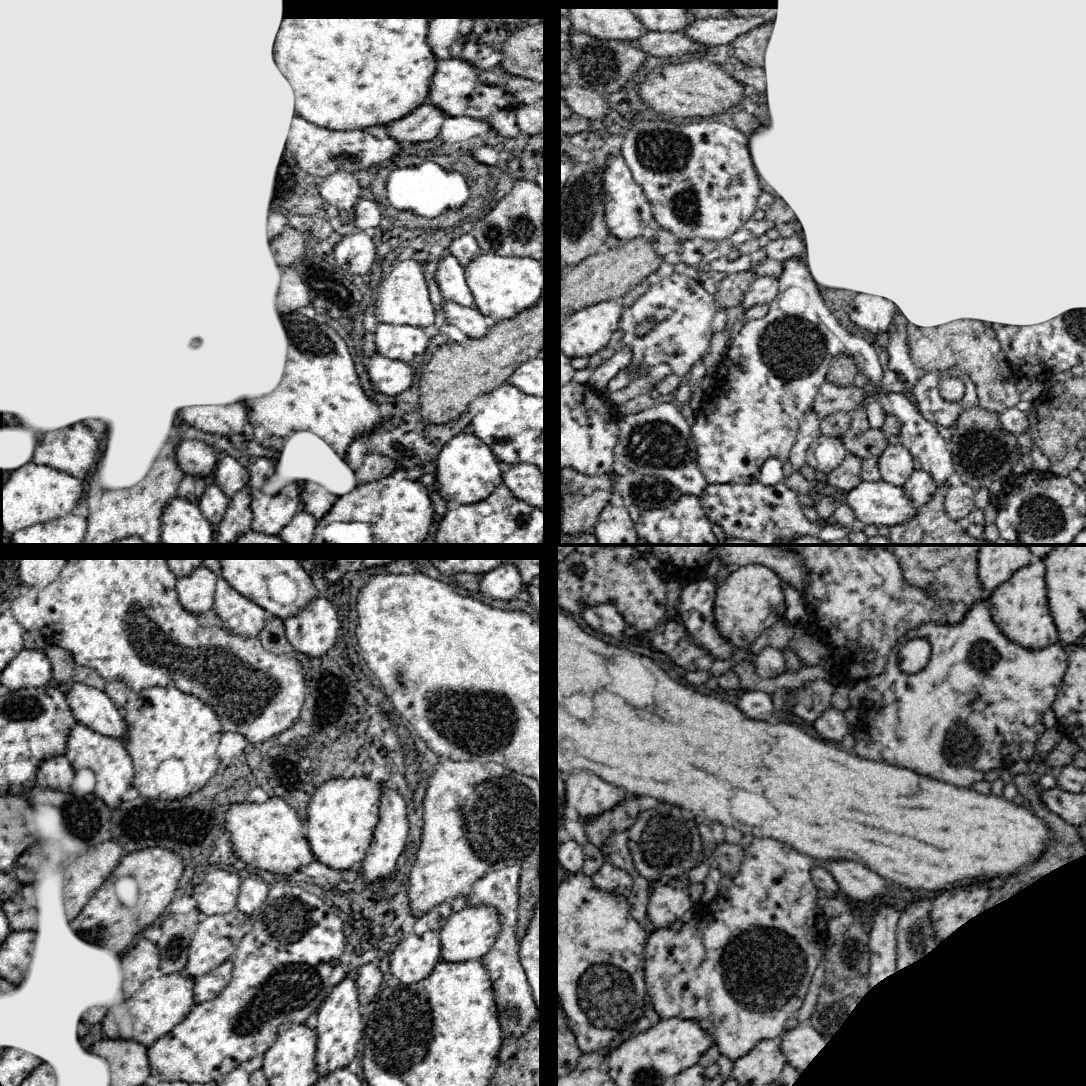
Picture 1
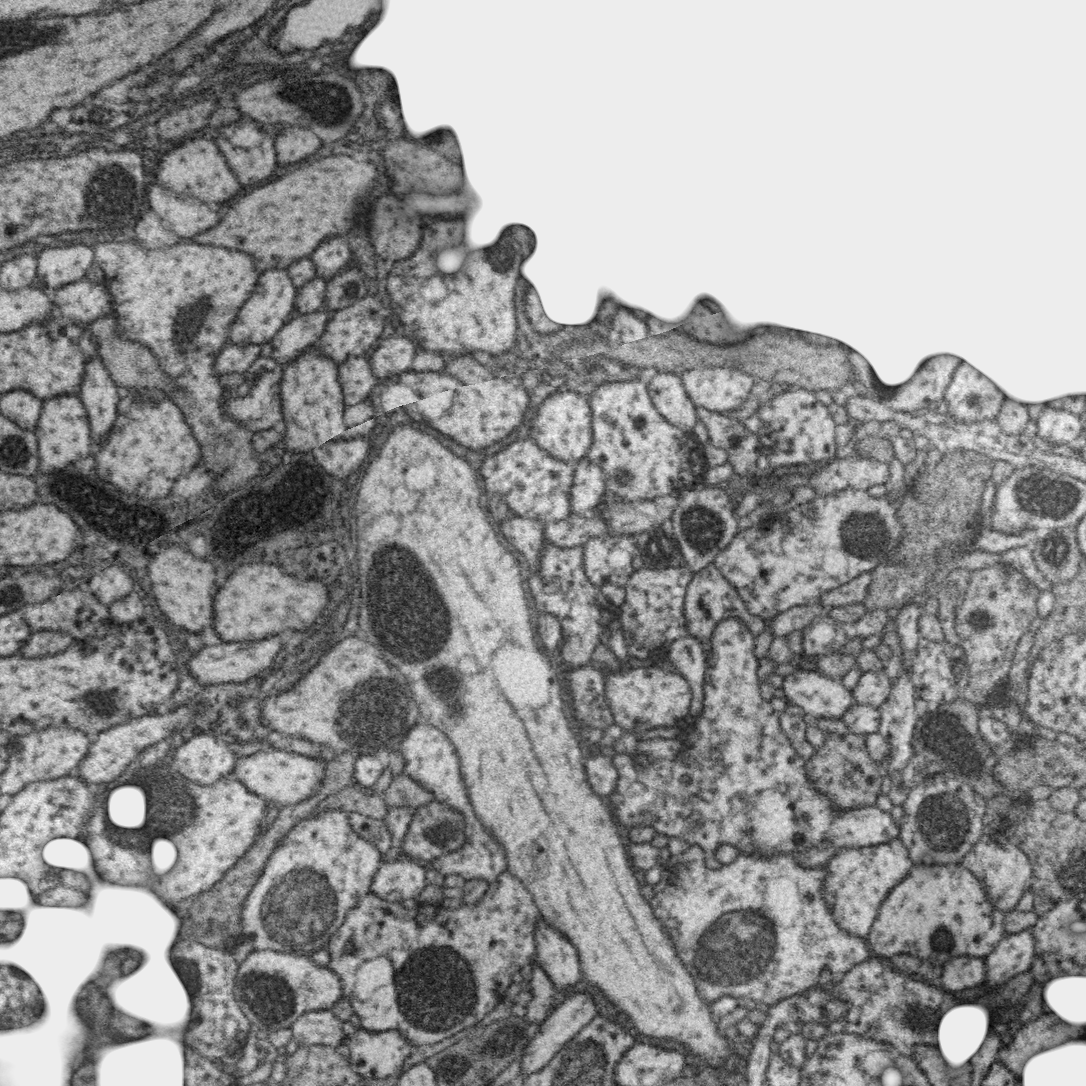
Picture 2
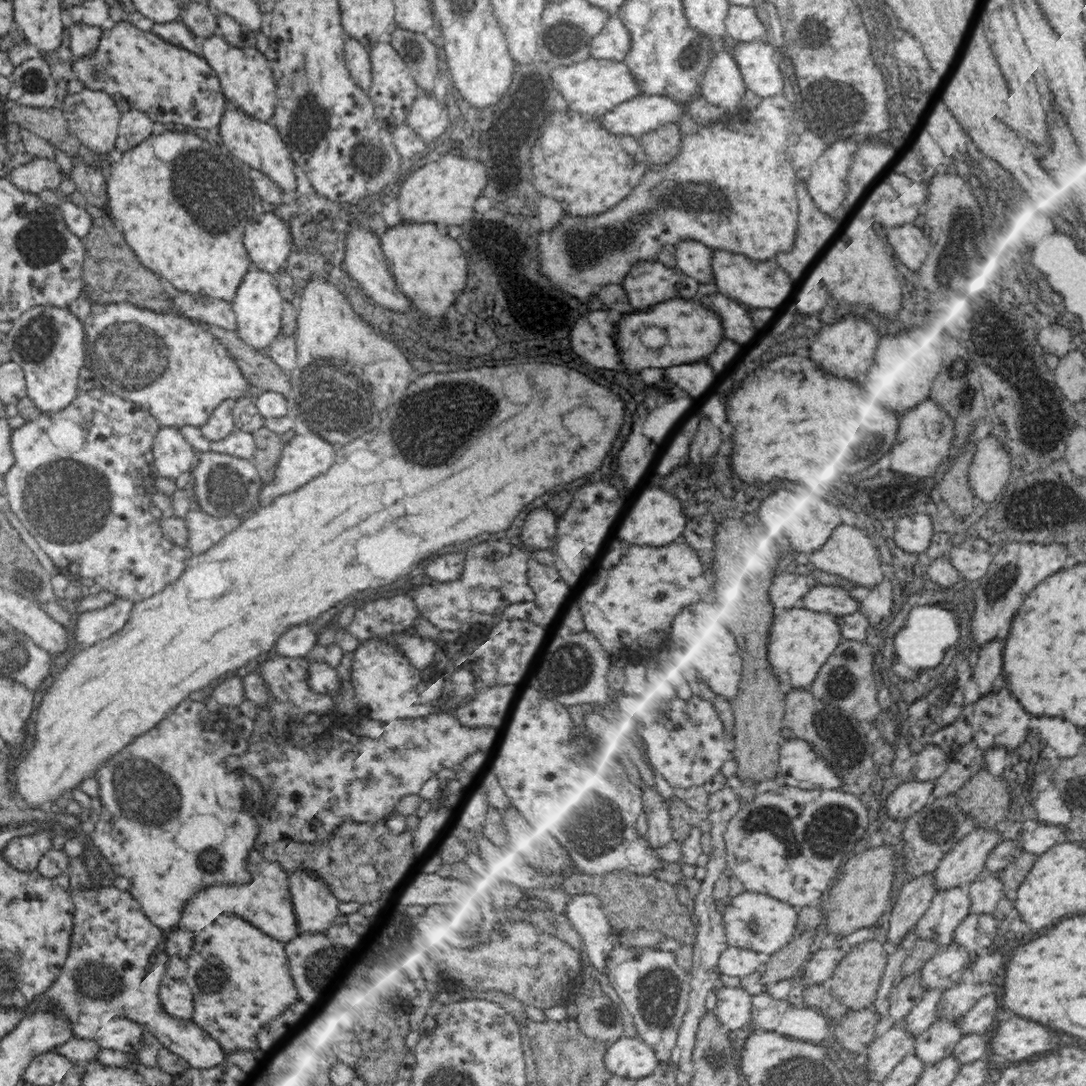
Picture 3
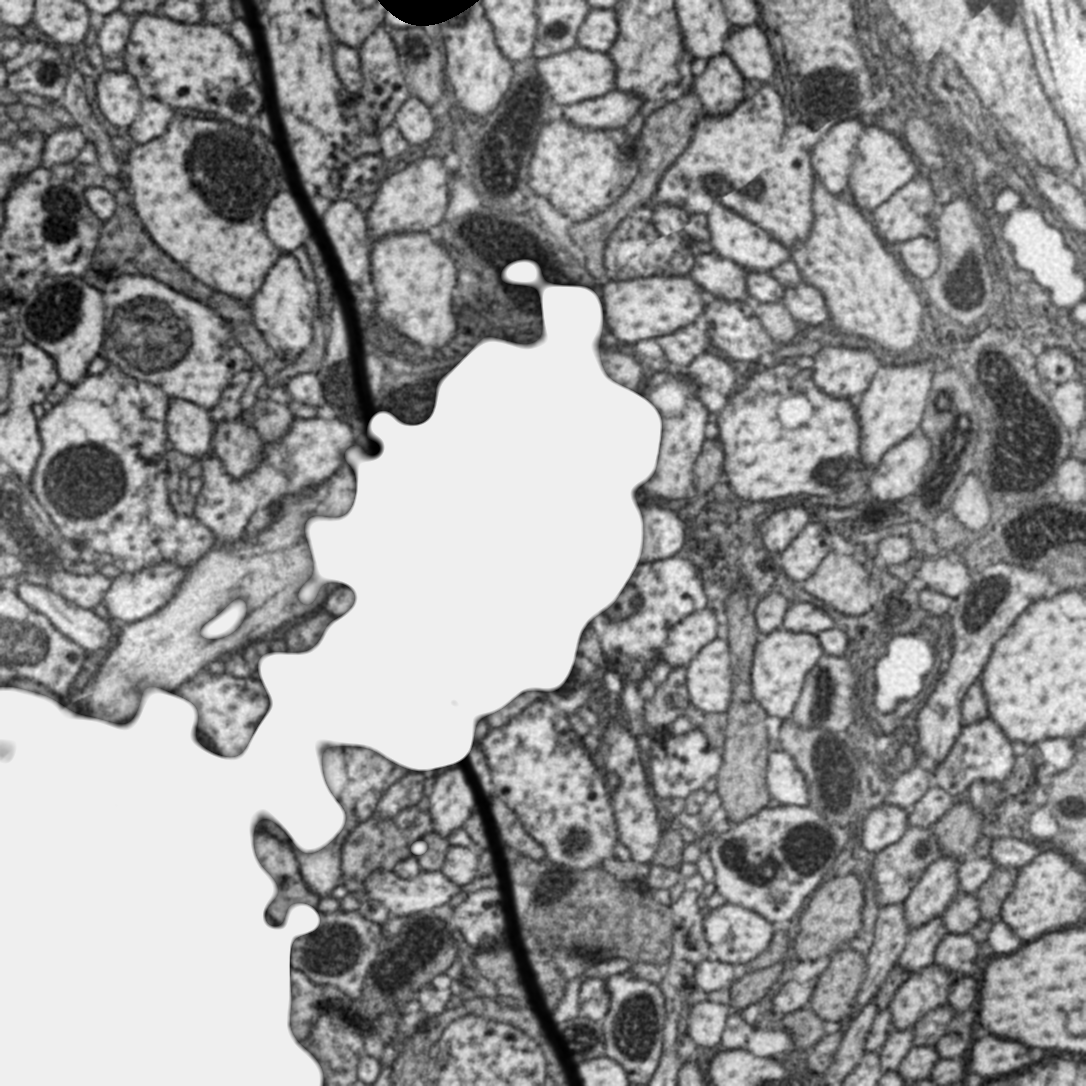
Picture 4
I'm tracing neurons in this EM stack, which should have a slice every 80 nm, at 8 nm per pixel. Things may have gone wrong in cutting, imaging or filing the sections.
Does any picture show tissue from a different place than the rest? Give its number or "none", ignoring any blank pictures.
none

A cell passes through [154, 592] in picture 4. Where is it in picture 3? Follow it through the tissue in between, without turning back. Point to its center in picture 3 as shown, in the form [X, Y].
[92, 626]

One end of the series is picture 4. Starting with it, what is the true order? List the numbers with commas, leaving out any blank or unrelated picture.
4, 2, 3, 1

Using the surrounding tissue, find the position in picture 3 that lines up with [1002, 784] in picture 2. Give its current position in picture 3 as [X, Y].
[348, 1003]

